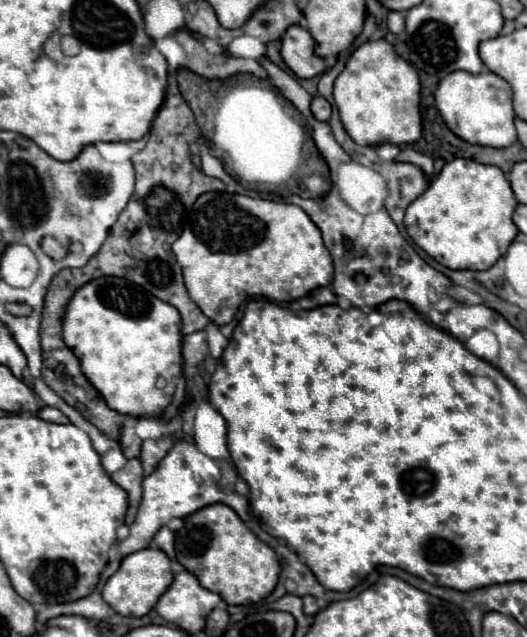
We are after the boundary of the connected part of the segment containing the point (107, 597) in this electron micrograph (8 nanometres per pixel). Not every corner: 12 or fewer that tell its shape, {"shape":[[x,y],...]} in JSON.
{"shape":[[156,547],[124,557],[102,597],[142,617],[170,587],[168,555]]}

